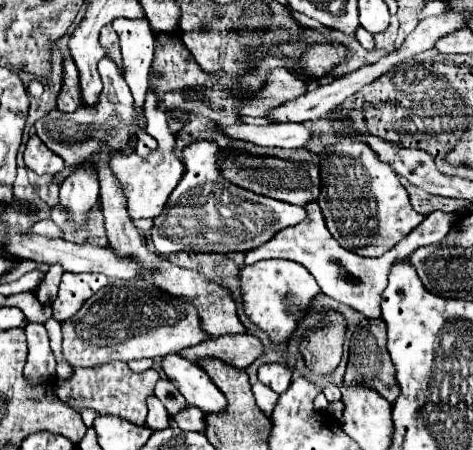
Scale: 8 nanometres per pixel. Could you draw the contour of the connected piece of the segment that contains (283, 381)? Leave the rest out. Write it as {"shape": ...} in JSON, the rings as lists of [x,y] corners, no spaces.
{"shape":[[[265,363],[259,367],[259,381],[271,387],[275,393],[287,391],[287,387],[291,385],[291,377],[293,369],[283,363]]]}

